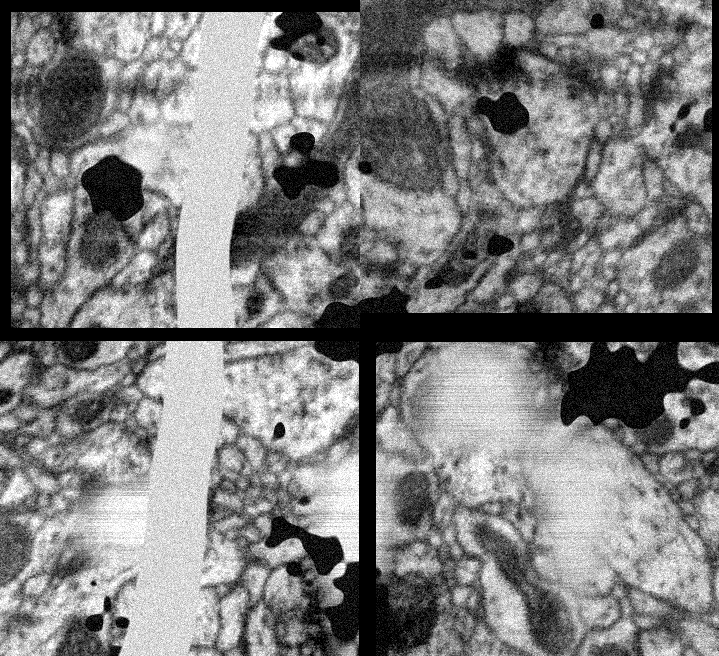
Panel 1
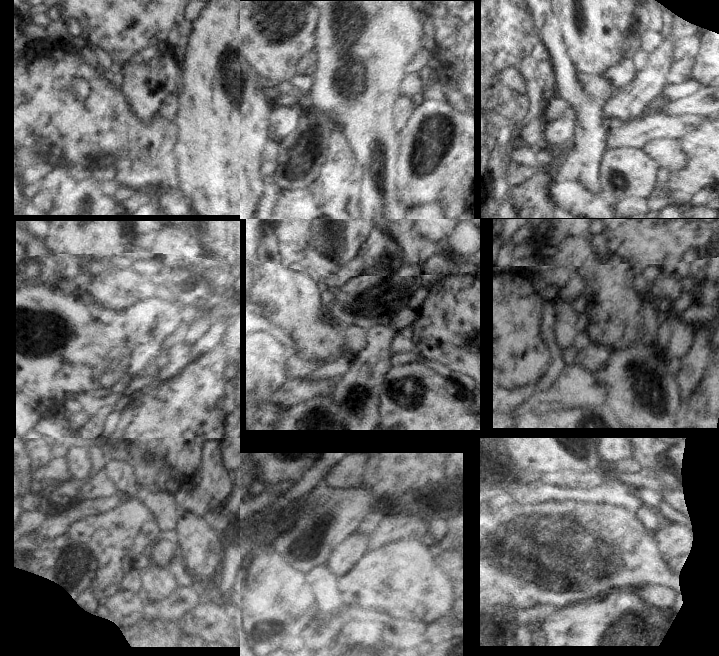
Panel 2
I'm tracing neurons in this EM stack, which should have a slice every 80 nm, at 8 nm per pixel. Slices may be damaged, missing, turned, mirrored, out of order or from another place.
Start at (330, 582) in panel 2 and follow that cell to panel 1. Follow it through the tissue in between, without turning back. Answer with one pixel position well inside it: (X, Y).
(263, 102)

